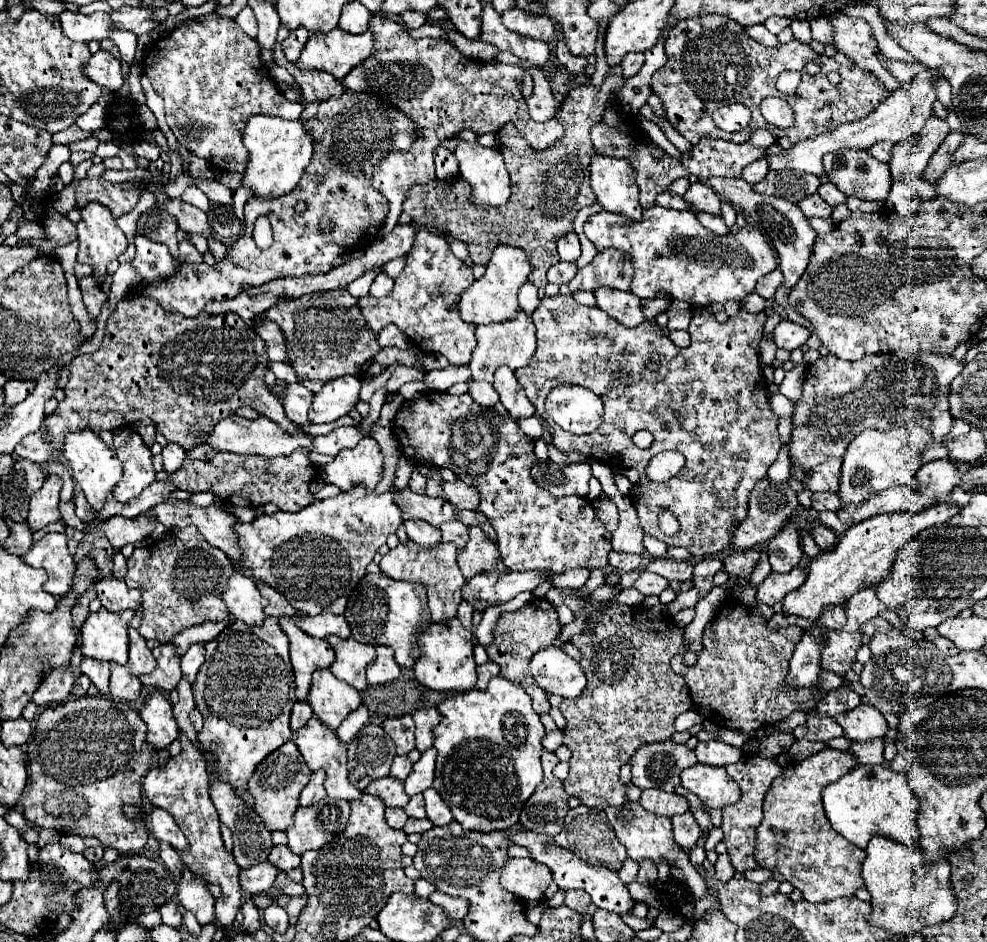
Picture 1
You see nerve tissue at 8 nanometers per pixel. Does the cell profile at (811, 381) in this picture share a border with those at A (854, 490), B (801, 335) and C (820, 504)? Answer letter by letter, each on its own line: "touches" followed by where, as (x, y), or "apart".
A: touches (879, 429)
B: apart
C: touches (824, 491)

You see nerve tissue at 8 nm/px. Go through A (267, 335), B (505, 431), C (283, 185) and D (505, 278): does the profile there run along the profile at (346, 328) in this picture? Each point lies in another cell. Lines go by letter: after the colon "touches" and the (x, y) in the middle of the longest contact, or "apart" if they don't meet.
A: touches (282, 334)
B: apart
C: apart
D: apart

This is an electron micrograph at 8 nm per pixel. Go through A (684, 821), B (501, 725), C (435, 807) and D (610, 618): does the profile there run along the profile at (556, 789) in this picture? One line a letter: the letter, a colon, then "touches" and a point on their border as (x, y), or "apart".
A: apart
B: touches (536, 785)
C: apart
D: touches (564, 789)

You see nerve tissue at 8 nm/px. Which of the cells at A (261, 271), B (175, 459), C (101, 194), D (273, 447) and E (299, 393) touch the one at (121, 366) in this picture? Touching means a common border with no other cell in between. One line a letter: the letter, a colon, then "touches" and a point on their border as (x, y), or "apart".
A: touches (165, 308)
B: touches (179, 445)
C: apart
D: touches (279, 425)
E: touches (285, 414)

